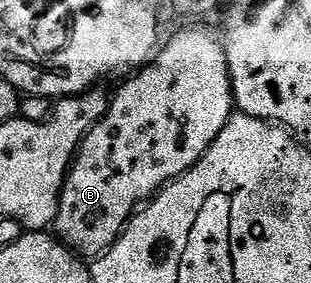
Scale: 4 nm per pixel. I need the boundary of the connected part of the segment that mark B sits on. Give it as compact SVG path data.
M181 31L178 35L173 36L169 44L164 47L165 44L154 54L150 62L134 74L137 75L134 79L127 80L117 92L112 93L109 108L105 110L105 116L85 135L81 147L73 157L72 165L69 166L69 173L65 176L65 184L61 190L61 200L59 201L59 213L55 224L55 235L74 255L82 260L98 259L99 256L112 249L115 241L123 234L125 226L137 214L139 208L148 203L162 187L167 186L168 183L173 182L174 179L193 168L201 160L203 153L207 153L207 149L211 149L215 137L219 137L219 133L223 133L223 129L229 124L229 120L234 114L233 83L229 80L229 66L227 65L225 50L218 40L216 43L213 36L207 35L203 31Z

